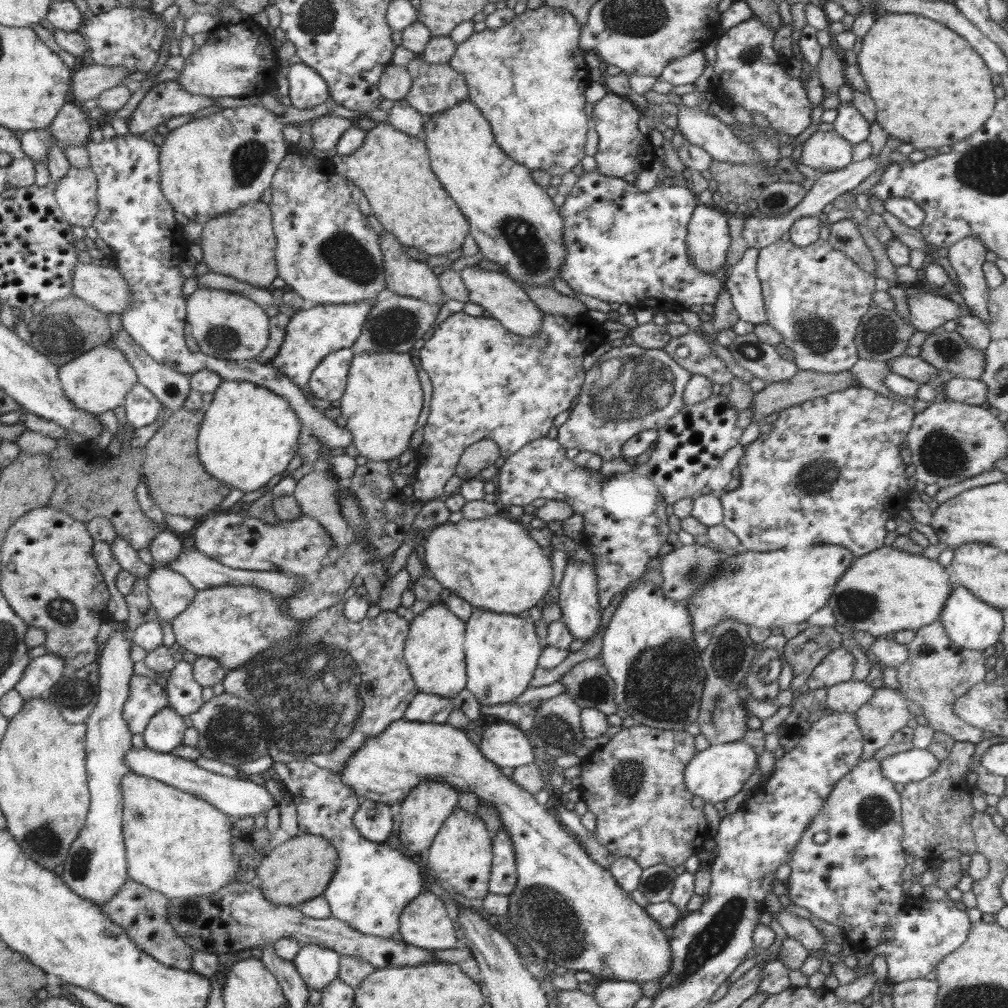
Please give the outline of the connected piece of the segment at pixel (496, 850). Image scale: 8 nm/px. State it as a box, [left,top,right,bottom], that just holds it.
[488,829,517,895]

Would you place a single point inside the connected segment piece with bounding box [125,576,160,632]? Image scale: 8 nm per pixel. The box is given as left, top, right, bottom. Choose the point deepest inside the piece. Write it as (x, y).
(140, 609)

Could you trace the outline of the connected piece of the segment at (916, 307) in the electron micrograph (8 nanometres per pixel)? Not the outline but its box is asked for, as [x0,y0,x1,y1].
[907,294,965,333]

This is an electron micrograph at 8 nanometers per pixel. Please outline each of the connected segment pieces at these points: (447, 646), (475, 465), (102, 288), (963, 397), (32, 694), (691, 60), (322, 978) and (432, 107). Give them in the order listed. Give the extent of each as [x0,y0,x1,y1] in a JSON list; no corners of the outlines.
[[403,604,467,699],[455,440,501,481],[72,264,131,314],[942,376,987,406],[16,654,65,701],[659,50,706,86],[294,944,341,990],[405,54,469,117]]

